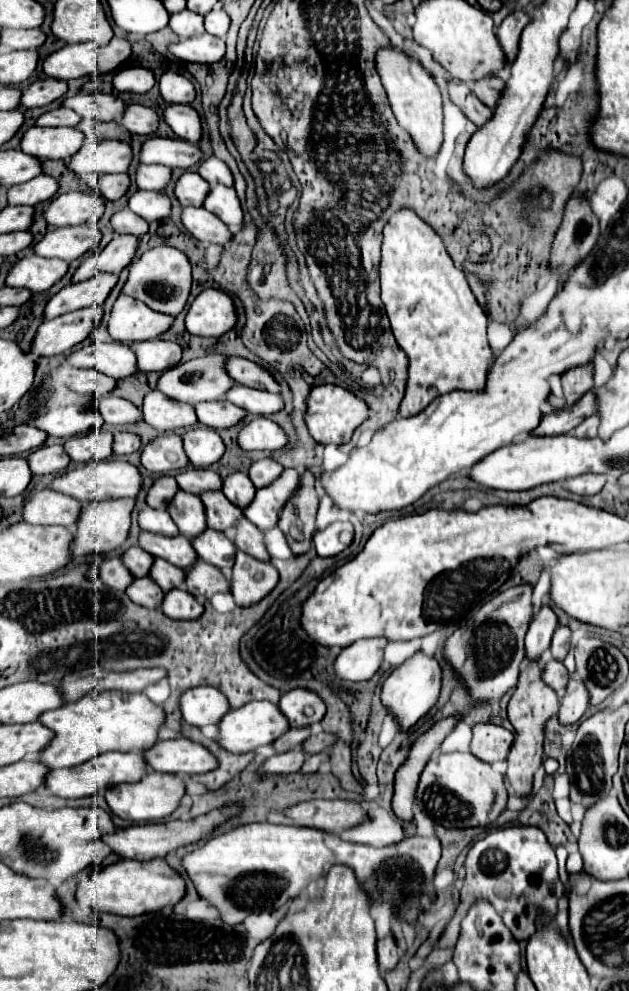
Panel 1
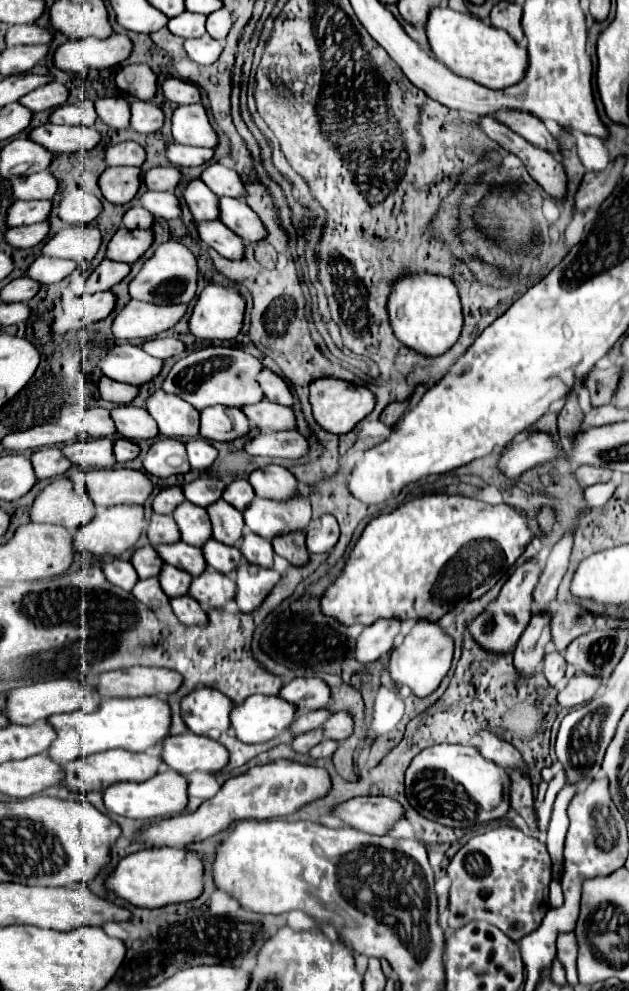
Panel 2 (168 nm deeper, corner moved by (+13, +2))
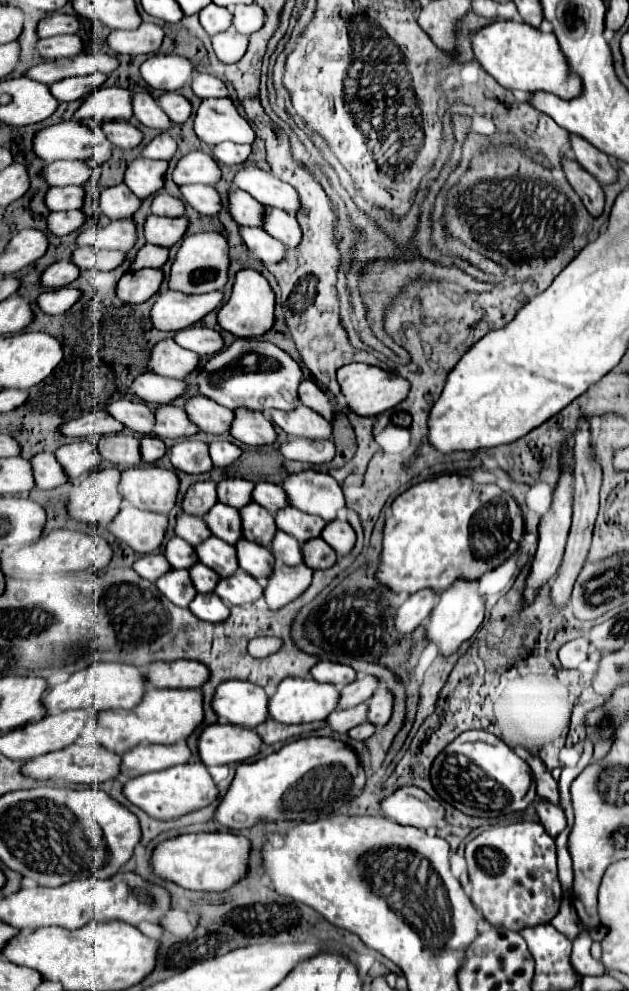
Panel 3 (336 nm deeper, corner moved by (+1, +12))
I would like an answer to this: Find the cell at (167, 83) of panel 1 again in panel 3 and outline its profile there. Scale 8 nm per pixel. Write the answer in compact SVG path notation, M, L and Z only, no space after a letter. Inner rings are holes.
M194 74L192 78L192 90L196 96L200 98L224 98L228 96L228 88L226 84L216 78L216 76L210 76L210 74Z

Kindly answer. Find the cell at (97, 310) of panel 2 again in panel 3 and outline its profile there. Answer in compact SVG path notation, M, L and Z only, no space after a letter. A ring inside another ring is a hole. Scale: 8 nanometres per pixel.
M144 268L144 270L130 270L118 282L118 296L122 302L128 304L142 304L150 300L162 286L164 272L162 268Z

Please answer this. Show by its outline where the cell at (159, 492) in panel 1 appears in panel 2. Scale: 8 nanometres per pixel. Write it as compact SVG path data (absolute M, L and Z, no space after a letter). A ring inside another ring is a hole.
M162 486L162 490L154 496L152 510L158 514L172 514L172 510L184 502L184 494L180 486Z

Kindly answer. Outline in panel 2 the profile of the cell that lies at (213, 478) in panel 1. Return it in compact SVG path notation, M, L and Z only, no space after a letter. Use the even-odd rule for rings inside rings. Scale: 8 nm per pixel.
M196 478L188 484L182 484L182 492L184 492L184 498L190 500L192 504L206 508L222 496L224 486L226 484L216 478Z

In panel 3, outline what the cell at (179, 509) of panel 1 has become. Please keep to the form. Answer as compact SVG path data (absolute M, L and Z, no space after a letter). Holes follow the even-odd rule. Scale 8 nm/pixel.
M216 504L206 516L204 516L208 528L212 530L214 536L228 544L240 542L244 534L240 534L240 512L228 504Z

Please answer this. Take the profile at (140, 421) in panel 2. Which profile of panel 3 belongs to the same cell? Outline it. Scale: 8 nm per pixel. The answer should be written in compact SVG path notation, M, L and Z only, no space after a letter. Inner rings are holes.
M166 404L156 410L156 430L154 434L158 438L188 438L198 434L196 424L184 414L182 406Z

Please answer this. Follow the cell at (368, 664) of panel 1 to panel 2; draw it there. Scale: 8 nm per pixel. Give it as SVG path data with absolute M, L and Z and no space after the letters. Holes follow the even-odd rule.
M376 620L366 626L354 644L354 660L360 664L376 662L380 656L392 650L392 640L400 632L398 620Z

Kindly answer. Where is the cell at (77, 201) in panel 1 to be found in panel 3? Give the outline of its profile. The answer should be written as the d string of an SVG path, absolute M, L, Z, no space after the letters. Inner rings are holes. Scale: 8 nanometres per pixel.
M118 184L102 190L96 210L102 216L118 220L118 218L132 218L140 208L140 204L142 200L136 198L136 194L132 194L132 190L128 190L126 184Z

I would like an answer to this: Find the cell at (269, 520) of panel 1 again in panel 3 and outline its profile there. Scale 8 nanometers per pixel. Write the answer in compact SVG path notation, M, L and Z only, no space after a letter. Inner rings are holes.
M286 508L276 514L276 526L304 544L312 538L318 538L320 532L324 530L326 522L312 514L304 514L296 508Z

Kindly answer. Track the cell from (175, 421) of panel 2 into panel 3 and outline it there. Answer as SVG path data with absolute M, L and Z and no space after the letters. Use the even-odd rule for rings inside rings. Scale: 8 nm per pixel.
M206 396L188 398L184 410L200 426L202 432L216 434L216 436L228 434L228 430L232 426L232 418L234 418L232 410L228 410L228 408L212 402Z

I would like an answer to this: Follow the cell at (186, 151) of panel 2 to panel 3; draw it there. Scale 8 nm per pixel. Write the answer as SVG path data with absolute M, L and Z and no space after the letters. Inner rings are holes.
M224 142L214 146L212 156L222 162L222 164L244 164L252 154L252 146L242 146L242 144L232 144L232 142Z

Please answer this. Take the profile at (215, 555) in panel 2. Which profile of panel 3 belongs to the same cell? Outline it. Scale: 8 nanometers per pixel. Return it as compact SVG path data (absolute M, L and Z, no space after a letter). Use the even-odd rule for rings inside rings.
M240 540L236 544L236 552L238 552L238 562L242 570L246 570L256 580L262 580L262 582L268 580L268 574L272 574L272 562L274 562L272 552L268 548L248 540Z

